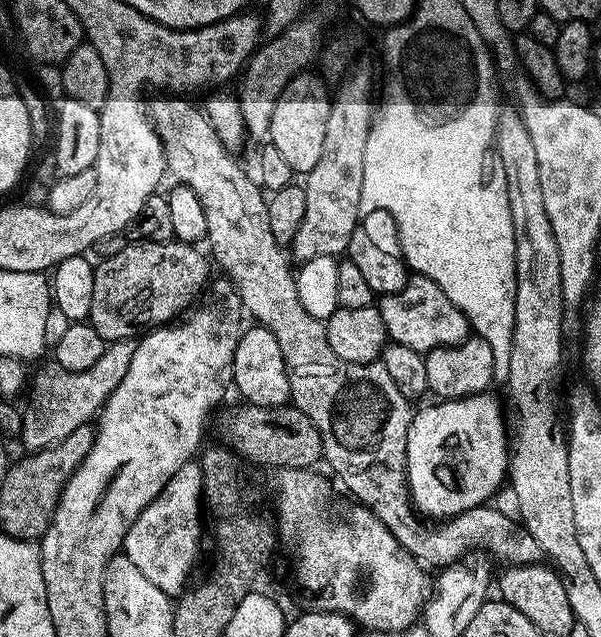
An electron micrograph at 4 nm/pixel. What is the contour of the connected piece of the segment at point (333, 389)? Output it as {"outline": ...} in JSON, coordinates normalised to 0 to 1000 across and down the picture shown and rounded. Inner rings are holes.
{"outline":[[[271,152],[278,155],[250,157],[248,185],[251,195],[258,198],[258,207],[265,210],[265,220],[271,224],[271,239],[278,248],[278,268],[291,279],[293,289],[321,297],[321,303],[328,303],[328,309],[334,309],[334,328],[341,328],[341,353],[344,355],[343,386],[351,386],[348,400],[353,408],[358,407],[371,418],[369,430],[383,438],[391,449],[404,474],[406,490],[413,496],[418,495],[426,509],[441,516],[448,516],[448,523],[454,523],[454,529],[461,529],[461,542],[468,542],[468,554],[474,560],[474,573],[478,575],[478,590],[481,592],[481,604],[484,606],[484,633],[494,642],[501,642],[501,648],[507,648],[507,655],[514,655],[514,661],[521,661],[521,667],[527,667],[527,680],[534,680],[534,699],[537,700],[537,721],[541,727],[557,738],[557,746],[567,757],[577,763],[577,771],[586,777],[592,791],[612,796],[622,808],[634,818],[634,824],[641,824],[641,830],[647,830],[647,837],[654,837],[654,843],[661,843],[661,849],[684,871],[697,879],[699,885],[709,887],[712,892],[735,893],[750,889],[772,878],[774,873],[790,867],[809,868],[819,879],[832,878],[832,885],[859,890],[860,887],[880,887],[882,884],[899,882],[905,876],[905,868],[894,856],[894,849],[887,849],[887,843],[877,832],[870,829],[870,823],[850,815],[837,802],[829,802],[819,793],[805,793],[789,796],[779,802],[769,802],[764,808],[754,810],[750,815],[739,815],[725,819],[722,824],[712,824],[694,807],[691,791],[684,788],[684,771],[677,766],[677,688],[681,686],[681,667],[687,650],[686,634],[667,617],[667,611],[661,611],[661,604],[654,604],[654,592],[647,592],[646,582],[636,567],[621,570],[582,570],[581,567],[567,567],[567,560],[561,560],[561,554],[554,554],[554,548],[547,548],[547,529],[539,502],[514,498],[514,491],[507,491],[501,473],[494,468],[494,447],[491,446],[491,425],[484,419],[486,408],[481,405],[479,396],[468,385],[461,385],[461,378],[454,374],[454,358],[448,355],[448,328],[444,327],[446,308],[441,305],[436,292],[423,279],[418,281],[404,270],[404,262],[389,250],[389,242],[381,240],[381,234],[368,221],[368,215],[361,215],[361,209],[354,203],[354,196],[346,190],[343,179],[336,173],[331,174],[318,162],[309,162],[304,152]]]}

